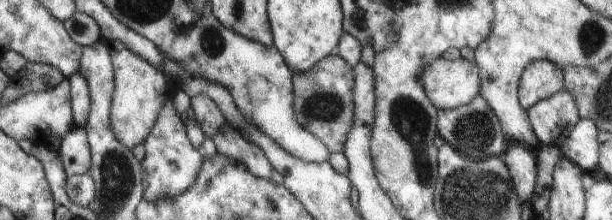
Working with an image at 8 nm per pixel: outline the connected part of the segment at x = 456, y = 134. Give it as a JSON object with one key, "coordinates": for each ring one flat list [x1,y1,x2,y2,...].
{"coordinates":[[480,95,462,107,440,109,438,111,438,135,444,139,444,143,448,143,450,147,454,147,456,151,460,151,472,161,486,161,486,159,500,157,510,151,510,141,506,141,496,113,488,105,488,101]]}

